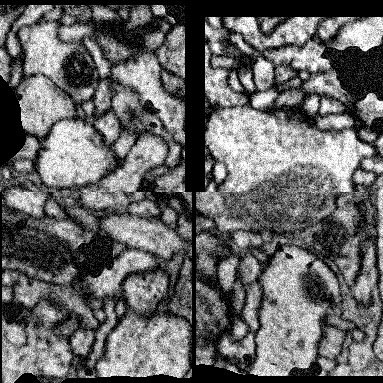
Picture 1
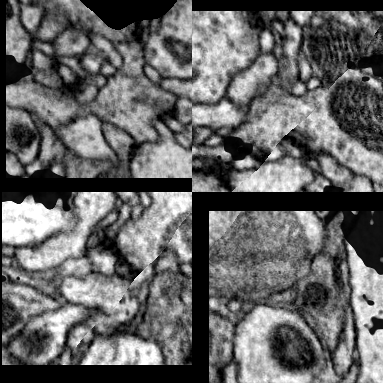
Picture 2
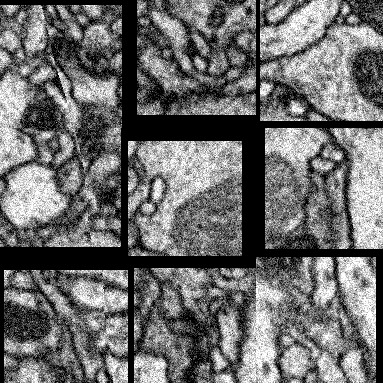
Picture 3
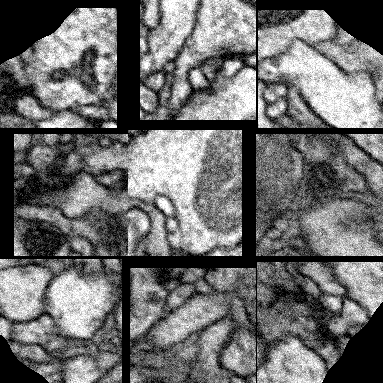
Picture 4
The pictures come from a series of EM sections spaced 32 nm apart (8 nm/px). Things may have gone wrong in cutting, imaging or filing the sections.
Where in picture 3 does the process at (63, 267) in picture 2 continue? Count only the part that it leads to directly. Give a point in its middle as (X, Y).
(115, 224)

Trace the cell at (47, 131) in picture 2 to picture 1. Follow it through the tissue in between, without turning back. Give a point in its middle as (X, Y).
(104, 96)

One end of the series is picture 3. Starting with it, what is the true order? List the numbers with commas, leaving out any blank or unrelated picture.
3, 4, 1, 2

